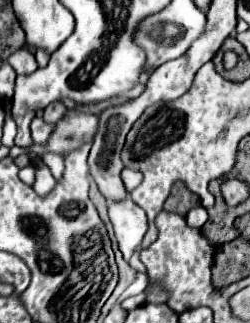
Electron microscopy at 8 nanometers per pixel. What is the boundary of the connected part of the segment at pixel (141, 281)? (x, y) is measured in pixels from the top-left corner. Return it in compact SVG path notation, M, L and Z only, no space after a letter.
M139 272L137 276L135 276L135 280L131 282L131 286L121 294L121 298L119 300L123 300L123 298L129 298L129 296L137 296L137 294L141 294L145 288L147 288L147 274L143 274L143 272Z

